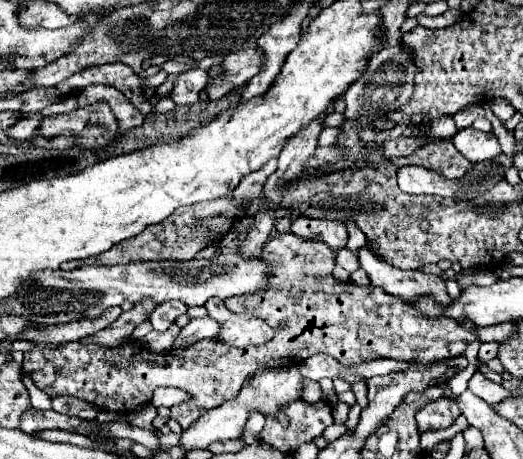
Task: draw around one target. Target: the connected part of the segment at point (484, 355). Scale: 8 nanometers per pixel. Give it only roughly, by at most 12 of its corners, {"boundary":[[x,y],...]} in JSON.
{"boundary":[[497,342],[482,343],[479,360],[489,362],[497,356]]}

